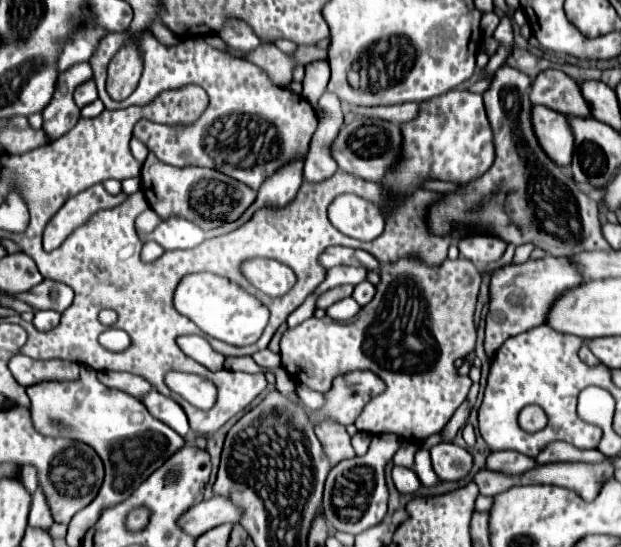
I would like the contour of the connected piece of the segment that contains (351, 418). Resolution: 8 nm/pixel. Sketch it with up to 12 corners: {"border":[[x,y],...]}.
{"border":[[370,371],[334,379],[324,409],[310,413],[352,425],[372,397],[386,389]]}

